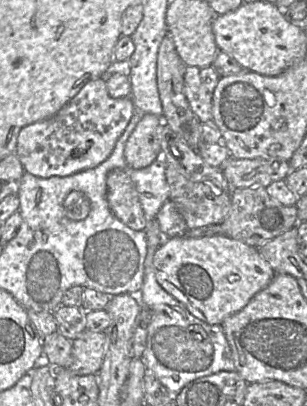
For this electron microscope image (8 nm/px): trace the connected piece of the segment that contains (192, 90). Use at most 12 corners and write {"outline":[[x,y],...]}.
{"outline":[[186,66],[184,94],[201,123],[213,122],[213,66]]}

